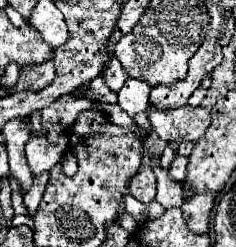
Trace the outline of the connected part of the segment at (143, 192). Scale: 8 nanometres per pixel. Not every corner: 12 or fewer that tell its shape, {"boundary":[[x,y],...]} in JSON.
{"boundary":[[137,172],[129,194],[143,204],[155,200],[155,174]]}

